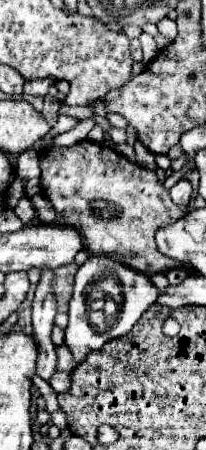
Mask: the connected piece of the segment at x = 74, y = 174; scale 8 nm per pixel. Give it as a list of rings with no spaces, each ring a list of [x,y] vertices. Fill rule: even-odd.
[[[79,141],[73,147],[51,147],[41,153],[41,189],[57,211],[57,225],[73,227],[85,241],[91,255],[113,255],[131,269],[155,275],[175,267],[187,269],[183,263],[161,255],[155,245],[155,233],[163,225],[171,225],[187,215],[187,207],[177,207],[169,191],[159,183],[157,175],[121,157],[105,145]]]

